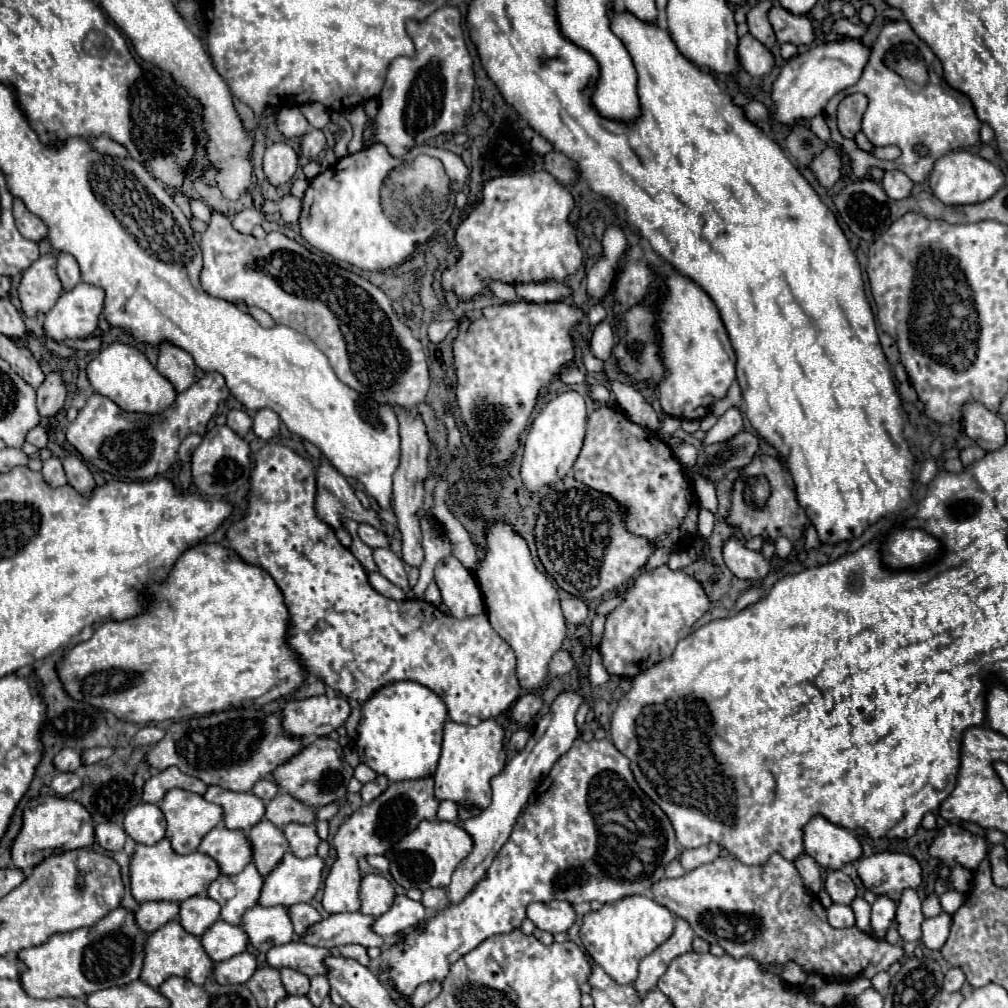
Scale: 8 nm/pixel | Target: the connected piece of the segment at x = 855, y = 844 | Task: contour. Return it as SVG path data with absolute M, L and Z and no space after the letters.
M813 816L803 830L805 852L827 870L841 870L861 858L861 842L823 816Z

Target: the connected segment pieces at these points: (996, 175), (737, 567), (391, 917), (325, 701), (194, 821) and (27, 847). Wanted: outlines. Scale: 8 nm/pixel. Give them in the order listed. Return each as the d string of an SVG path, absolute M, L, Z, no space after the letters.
M955 150L941 156L935 162L933 172L929 176L929 186L943 204L975 204L981 200L989 200L989 196L997 194L1003 182L1005 182L1005 176L995 164L967 150Z
M731 536L729 540L725 540L723 558L727 568L735 576L755 580L755 582L763 580L771 568L771 562L765 558L761 550L749 550L737 536Z
M395 896L389 912L377 916L371 930L375 934L379 934L385 940L385 944L393 944L397 932L409 930L417 922L425 920L425 916L427 916L427 912L421 906L421 902L415 902L407 896Z
M313 696L305 700L287 700L281 710L281 726L291 736L307 740L313 736L327 736L329 732L337 730L349 716L349 704L341 696Z
M169 790L161 804L159 804L165 820L167 820L167 838L171 842L171 848L177 852L177 854L189 854L189 852L195 852L201 838L211 830L215 828L221 818L223 818L223 812L217 804L211 804L207 802L203 796L199 794L193 794L193 792L185 792L185 790Z
M37 796L23 810L23 822L11 846L11 862L17 870L29 874L31 868L37 866L45 856L87 848L93 842L93 820L89 820L89 812L85 812L81 804L59 796Z

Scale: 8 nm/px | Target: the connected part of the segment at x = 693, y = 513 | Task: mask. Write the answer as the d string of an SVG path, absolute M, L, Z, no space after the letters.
M601 406L589 416L585 442L573 472L577 480L613 496L627 508L629 532L673 550L689 546L685 540L697 530L699 506L685 482L683 466L655 432L629 422L621 410Z

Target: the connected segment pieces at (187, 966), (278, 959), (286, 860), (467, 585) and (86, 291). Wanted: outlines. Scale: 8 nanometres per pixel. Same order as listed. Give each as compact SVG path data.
M177 920L167 922L159 930L155 930L147 942L145 942L145 958L143 958L143 968L139 980L143 980L147 986L157 988L163 980L169 976L179 976L187 978L195 984L203 984L209 978L209 968L213 968L213 962L209 956L205 956L205 950L199 944L199 938L193 934L187 934Z
M291 940L281 946L273 946L267 952L267 962L271 968L293 968L297 972L303 972L305 976L313 978L317 974L325 974L323 958L331 952L327 948L315 948L309 944L303 944L299 940Z
M285 852L281 862L263 880L259 906L289 906L297 902L309 902L319 884L323 860L319 856L297 858Z
M447 556L435 566L435 584L451 616L465 618L485 612L481 590L473 574L455 556Z
M85 282L63 292L57 304L45 314L45 336L59 344L91 336L99 324L103 298L105 294L101 288Z

